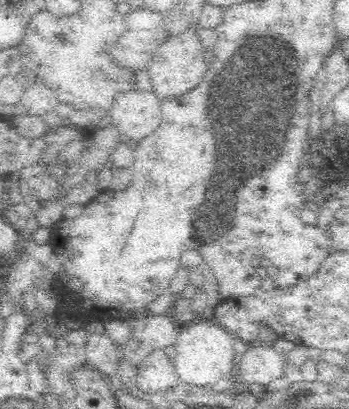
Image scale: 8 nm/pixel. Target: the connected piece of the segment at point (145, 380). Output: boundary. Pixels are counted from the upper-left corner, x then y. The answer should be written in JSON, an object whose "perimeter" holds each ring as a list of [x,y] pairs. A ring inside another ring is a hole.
{"perimeter":[[[154,349],[142,359],[138,375],[138,385],[142,391],[162,391],[176,383],[170,371],[174,369],[172,359],[164,351],[164,349]]]}

